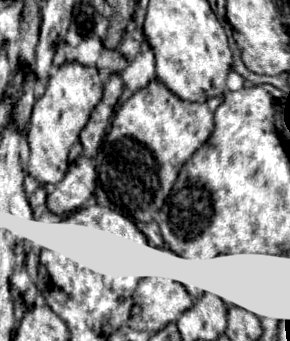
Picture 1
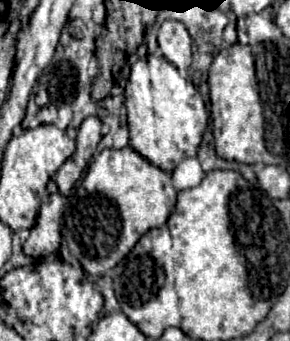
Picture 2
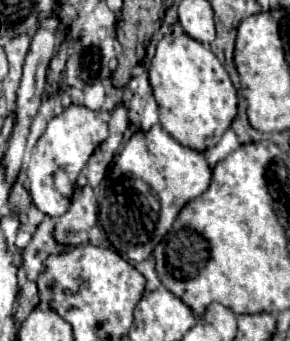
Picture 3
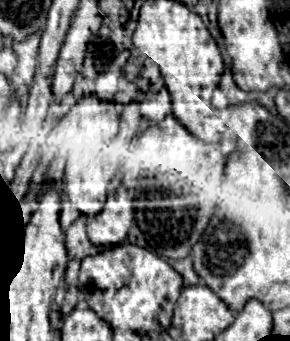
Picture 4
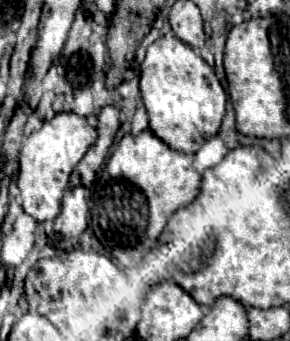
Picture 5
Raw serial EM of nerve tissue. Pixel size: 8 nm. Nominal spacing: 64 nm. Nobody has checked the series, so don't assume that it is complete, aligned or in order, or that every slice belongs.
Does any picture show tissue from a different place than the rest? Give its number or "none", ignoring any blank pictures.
none

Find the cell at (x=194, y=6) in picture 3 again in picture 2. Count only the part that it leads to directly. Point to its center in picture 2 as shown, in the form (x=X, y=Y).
(x=173, y=39)

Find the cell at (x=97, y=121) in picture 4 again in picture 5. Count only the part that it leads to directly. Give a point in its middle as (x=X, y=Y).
(x=48, y=156)

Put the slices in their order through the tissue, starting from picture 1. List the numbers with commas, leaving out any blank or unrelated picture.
1, 4, 3, 5, 2

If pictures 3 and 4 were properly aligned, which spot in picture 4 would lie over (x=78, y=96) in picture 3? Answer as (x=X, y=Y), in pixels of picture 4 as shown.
(x=90, y=87)

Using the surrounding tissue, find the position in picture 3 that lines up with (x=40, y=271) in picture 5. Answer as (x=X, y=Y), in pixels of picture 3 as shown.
(x=50, y=265)

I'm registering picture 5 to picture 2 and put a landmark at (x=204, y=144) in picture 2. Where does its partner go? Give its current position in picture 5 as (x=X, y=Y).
(x=223, y=121)

